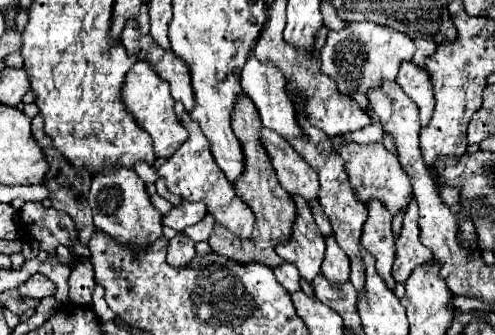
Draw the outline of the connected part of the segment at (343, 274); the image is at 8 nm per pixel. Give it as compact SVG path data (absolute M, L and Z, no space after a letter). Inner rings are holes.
M333 235L325 237L325 243L327 243L327 249L325 249L325 259L323 259L321 271L331 281L347 281L349 279L349 257L337 245Z

